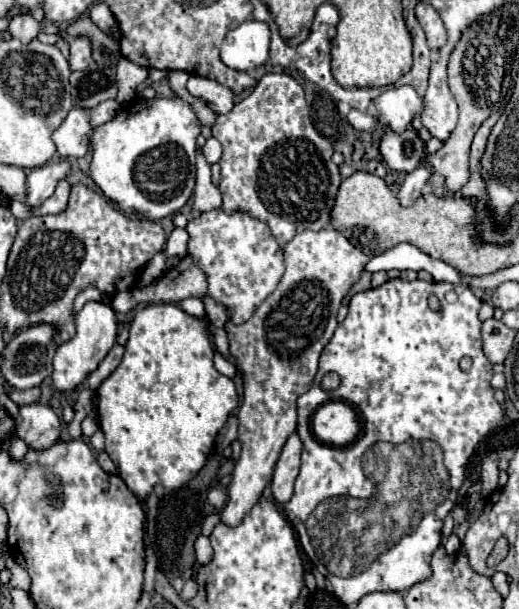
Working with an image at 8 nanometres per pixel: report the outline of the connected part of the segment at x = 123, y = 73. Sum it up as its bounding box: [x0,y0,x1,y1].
[116,57,148,103]

